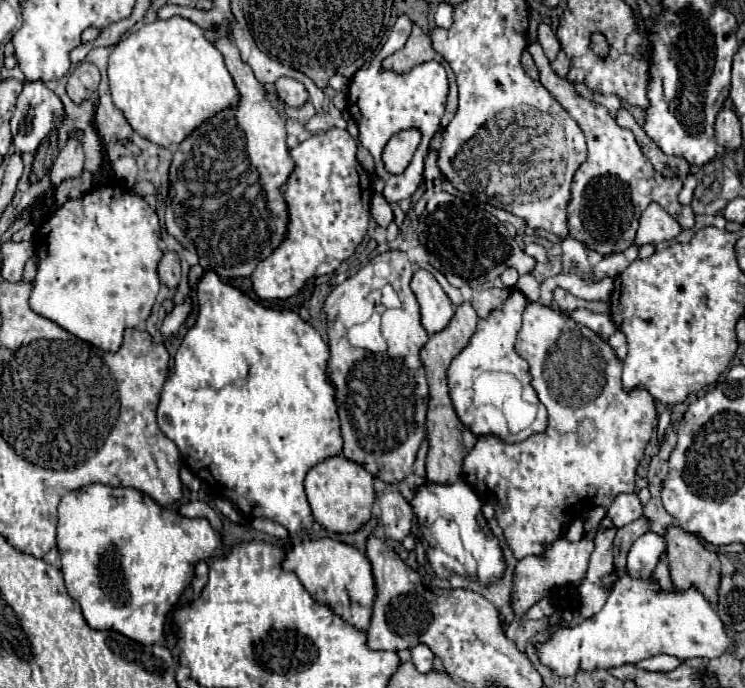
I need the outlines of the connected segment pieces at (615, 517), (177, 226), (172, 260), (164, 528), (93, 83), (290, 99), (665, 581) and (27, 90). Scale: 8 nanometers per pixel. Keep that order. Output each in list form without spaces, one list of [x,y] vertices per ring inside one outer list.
[[[621,494],[617,496],[611,506],[607,508],[607,518],[611,518],[611,522],[621,528],[631,524],[633,520],[641,518],[641,502],[637,498],[637,494]]]
[[[229,32],[213,40],[213,46],[223,54],[225,66],[235,80],[239,90],[237,106],[217,112],[213,118],[205,120],[199,128],[191,132],[175,150],[171,172],[169,172],[169,196],[165,212],[165,228],[179,242],[181,238],[193,238],[195,250],[199,254],[201,266],[213,270],[221,278],[239,278],[251,276],[255,266],[273,254],[275,248],[287,238],[289,212],[283,198],[281,186],[287,184],[295,170],[295,162],[287,148],[285,120],[275,112],[271,102],[265,96],[263,84],[255,78],[249,64],[241,60],[239,48],[235,46]]]
[[[165,252],[161,262],[159,262],[159,278],[165,286],[177,288],[181,280],[181,266],[179,266],[179,256],[175,252]]]
[[[89,484],[69,492],[59,504],[57,548],[69,596],[81,604],[83,616],[93,630],[115,630],[143,646],[163,640],[165,622],[181,592],[193,578],[197,560],[211,558],[221,546],[219,534],[203,518],[183,518],[173,510],[163,510],[153,498],[133,488],[111,488]]]
[[[81,62],[67,82],[67,94],[75,104],[83,104],[99,86],[99,70],[91,62]]]
[[[279,78],[275,82],[275,88],[279,92],[279,98],[287,104],[287,106],[303,106],[307,102],[307,90],[301,82],[293,80],[293,78]]]
[[[661,556],[661,564],[655,568],[653,576],[659,580],[661,588],[673,590],[673,584],[671,584],[671,580],[669,580],[669,568],[667,568],[667,558],[665,558],[665,556]]]
[[[25,82],[11,118],[15,148],[19,152],[33,154],[41,140],[59,124],[61,116],[61,100],[49,88],[45,88],[43,82]]]

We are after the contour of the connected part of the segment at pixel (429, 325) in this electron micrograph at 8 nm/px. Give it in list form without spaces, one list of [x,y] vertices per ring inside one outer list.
[[[417,270],[411,280],[411,290],[421,308],[421,324],[429,334],[443,330],[451,316],[453,304],[447,294],[441,290],[439,282],[427,270]]]

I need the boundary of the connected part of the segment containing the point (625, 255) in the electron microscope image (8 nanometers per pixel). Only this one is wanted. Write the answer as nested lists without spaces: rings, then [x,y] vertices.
[[[633,244],[625,252],[601,258],[601,262],[593,266],[593,276],[613,276],[615,278],[631,264],[631,260],[637,260],[637,256],[639,256],[639,246]]]

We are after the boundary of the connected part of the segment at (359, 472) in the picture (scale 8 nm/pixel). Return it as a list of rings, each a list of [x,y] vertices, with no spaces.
[[[331,456],[313,466],[305,476],[305,492],[315,522],[331,532],[355,532],[371,518],[371,508],[375,502],[373,476],[357,462],[345,460],[345,456]]]

